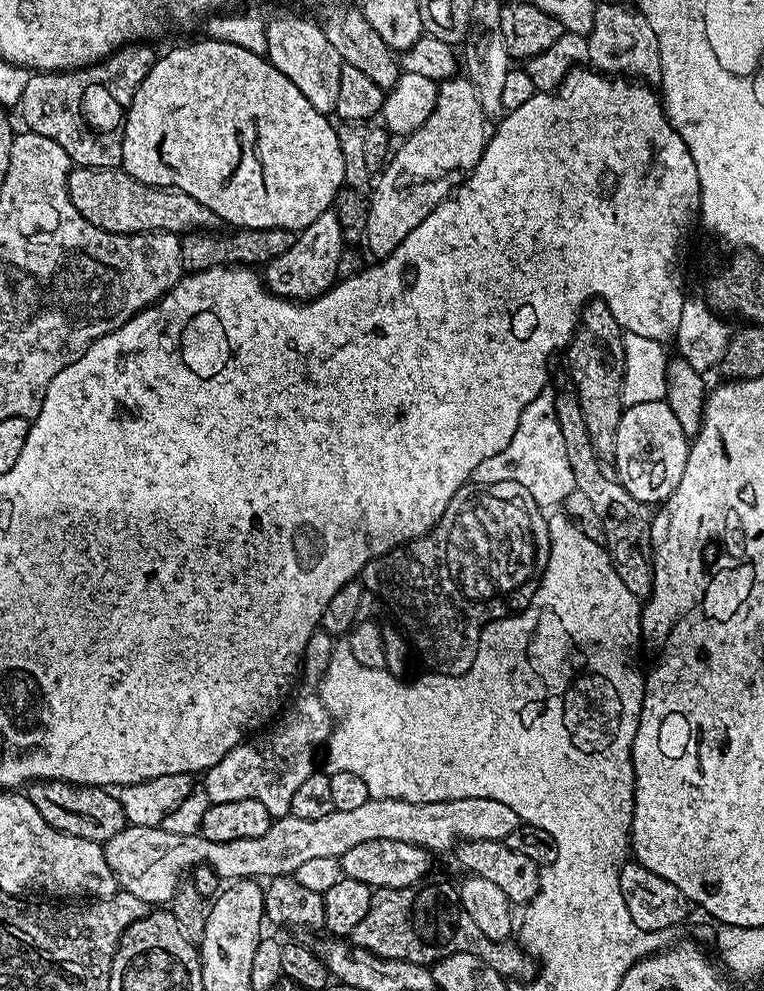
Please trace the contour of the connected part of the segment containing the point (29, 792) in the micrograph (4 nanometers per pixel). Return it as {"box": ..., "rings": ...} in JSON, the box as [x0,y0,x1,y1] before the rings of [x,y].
{"box":[26,780,126,844],"rings":[[[37,780],[26,788],[26,795],[34,810],[54,826],[54,830],[70,834],[74,838],[86,838],[90,842],[103,844],[114,838],[126,827],[124,811],[119,795],[108,788],[88,788],[85,784],[67,784],[61,780]]]}

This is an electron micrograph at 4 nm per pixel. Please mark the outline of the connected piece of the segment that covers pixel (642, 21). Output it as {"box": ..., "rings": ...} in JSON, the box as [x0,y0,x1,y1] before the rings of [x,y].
{"box":[587,3,662,82],"rings":[[[597,3],[594,26],[588,31],[587,63],[595,71],[619,74],[636,82],[656,82],[660,79],[662,58],[658,50],[658,34],[650,22],[635,7],[624,4]]]}

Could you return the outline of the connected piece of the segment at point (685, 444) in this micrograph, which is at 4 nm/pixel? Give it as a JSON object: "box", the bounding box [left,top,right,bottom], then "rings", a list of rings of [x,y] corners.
{"box":[614,400,690,505],"rings":[[[655,400],[627,405],[616,431],[614,475],[638,503],[663,505],[668,496],[674,494],[678,482],[682,482],[689,447],[690,438],[682,430],[678,418],[674,418],[674,410],[670,410],[667,402]]]}

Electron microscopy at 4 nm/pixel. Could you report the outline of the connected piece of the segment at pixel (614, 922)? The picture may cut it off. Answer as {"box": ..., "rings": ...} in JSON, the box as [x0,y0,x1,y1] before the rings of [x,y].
{"box":[318,514,646,956],"rings":[[[556,514],[548,516],[550,550],[545,559],[548,561],[544,564],[544,576],[542,572],[531,602],[520,612],[495,620],[493,624],[486,625],[480,631],[480,641],[474,654],[474,666],[470,666],[465,674],[456,676],[426,672],[422,674],[424,684],[420,684],[417,679],[410,680],[407,684],[406,681],[391,676],[387,667],[362,666],[362,662],[354,658],[347,643],[340,642],[332,649],[330,662],[326,666],[324,677],[320,679],[318,689],[322,702],[334,717],[334,727],[326,741],[326,749],[328,748],[326,768],[329,773],[358,774],[358,778],[366,782],[369,797],[374,800],[406,800],[421,804],[422,801],[494,798],[494,802],[510,806],[510,810],[514,810],[514,814],[518,814],[518,818],[525,825],[546,830],[546,834],[554,838],[560,860],[552,859],[551,864],[541,871],[540,889],[531,904],[523,909],[524,921],[521,924],[519,921],[518,924],[518,936],[520,932],[518,940],[524,951],[536,948],[540,956],[544,956],[544,952],[556,952],[556,944],[560,944],[556,936],[568,936],[568,928],[572,928],[572,940],[576,940],[576,948],[584,948],[584,944],[588,944],[588,940],[580,940],[580,936],[604,936],[604,932],[612,932],[612,936],[616,936],[616,944],[620,944],[620,940],[628,940],[628,932],[632,932],[632,936],[640,936],[642,932],[642,929],[634,926],[634,918],[630,918],[630,910],[626,910],[626,902],[620,889],[620,869],[630,856],[632,803],[636,789],[632,743],[640,721],[646,679],[645,669],[643,667],[640,669],[642,604],[637,596],[626,590],[622,578],[618,578],[604,545],[590,542],[590,538],[586,538],[586,534],[582,534],[582,530],[578,530],[578,526],[567,516],[554,515]]]}

